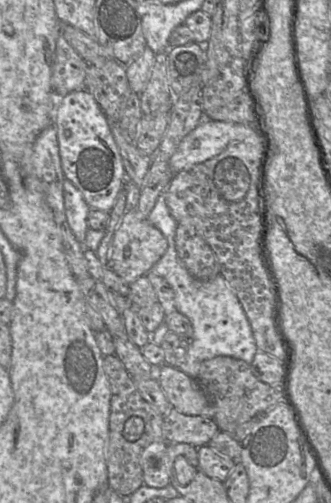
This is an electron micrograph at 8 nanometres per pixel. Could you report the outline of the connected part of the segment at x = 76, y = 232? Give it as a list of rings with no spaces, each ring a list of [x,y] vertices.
[[[67,179],[63,183],[63,196],[67,223],[77,241],[82,244],[89,228],[87,216],[91,208],[82,193]]]

